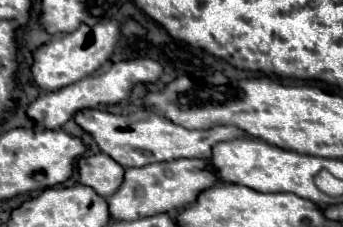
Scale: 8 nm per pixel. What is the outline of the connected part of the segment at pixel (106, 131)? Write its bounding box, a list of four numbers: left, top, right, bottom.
[76,109,248,167]

